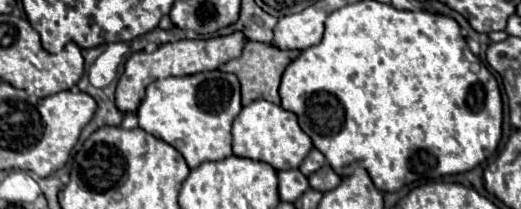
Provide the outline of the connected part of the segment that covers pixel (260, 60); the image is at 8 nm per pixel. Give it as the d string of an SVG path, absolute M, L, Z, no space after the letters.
M247 41L243 47L243 55L239 59L231 59L221 67L221 71L235 73L241 81L241 99L243 105L249 105L255 99L267 99L273 103L279 103L279 85L281 85L281 75L285 67L299 57L301 51L291 51L291 49L279 49L273 43L257 43L257 41Z

